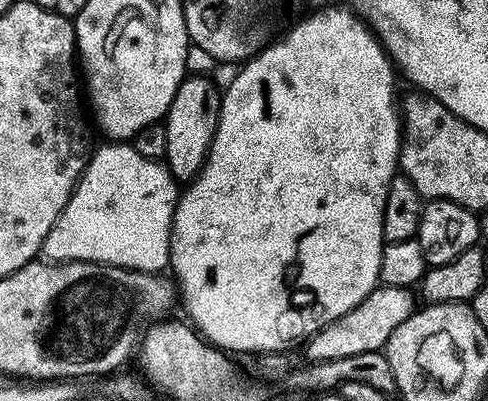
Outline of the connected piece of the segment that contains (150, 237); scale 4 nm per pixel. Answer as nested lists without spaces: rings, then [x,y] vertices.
[[[109,143],[105,146],[92,154],[67,209],[48,235],[42,254],[50,262],[99,263],[129,271],[160,274],[170,266],[170,245],[174,213],[181,196],[180,184],[166,164],[143,157],[132,144]]]

